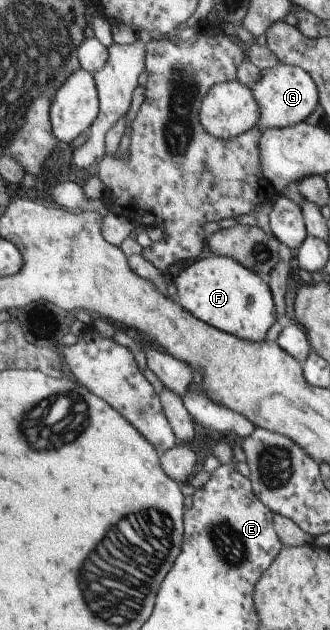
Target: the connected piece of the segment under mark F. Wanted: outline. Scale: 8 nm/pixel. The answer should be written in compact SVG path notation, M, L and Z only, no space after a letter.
M221 254L200 259L174 280L178 303L184 310L218 330L244 340L267 340L268 329L277 322L277 308L269 283L236 258Z

